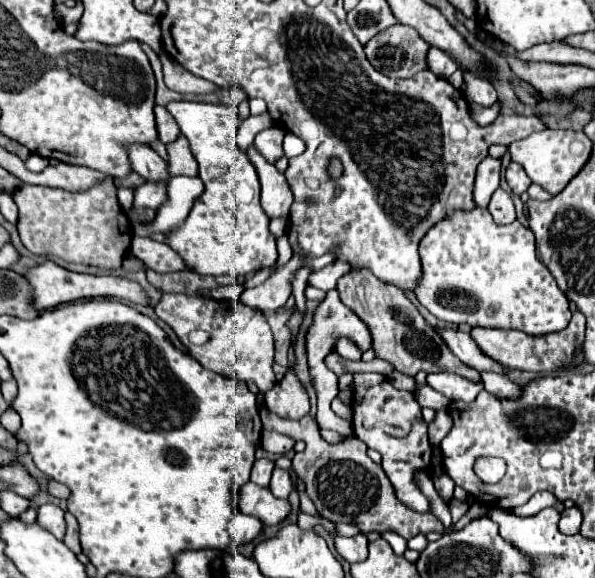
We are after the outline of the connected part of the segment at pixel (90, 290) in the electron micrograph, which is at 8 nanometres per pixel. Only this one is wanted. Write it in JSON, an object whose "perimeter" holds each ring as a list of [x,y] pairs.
{"perimeter":[[[43,261],[35,267],[31,267],[25,273],[29,285],[33,287],[33,297],[31,305],[37,311],[51,309],[63,303],[79,301],[79,299],[95,299],[95,297],[115,297],[119,301],[127,301],[133,305],[149,305],[149,295],[143,291],[143,287],[137,281],[131,281],[127,277],[117,277],[113,273],[103,273],[103,275],[87,275],[87,273],[73,273],[69,269],[63,269],[61,265],[53,261]]]}

